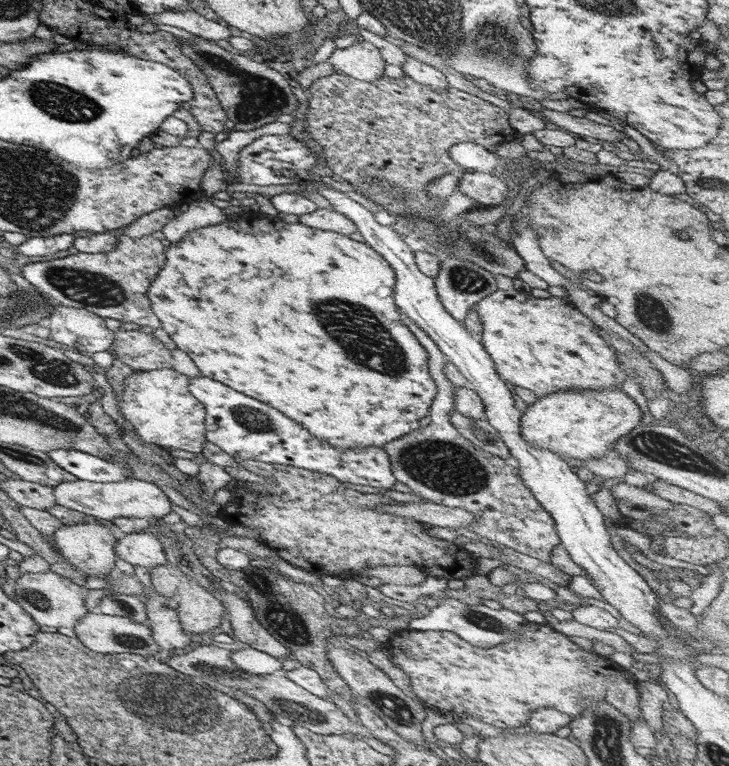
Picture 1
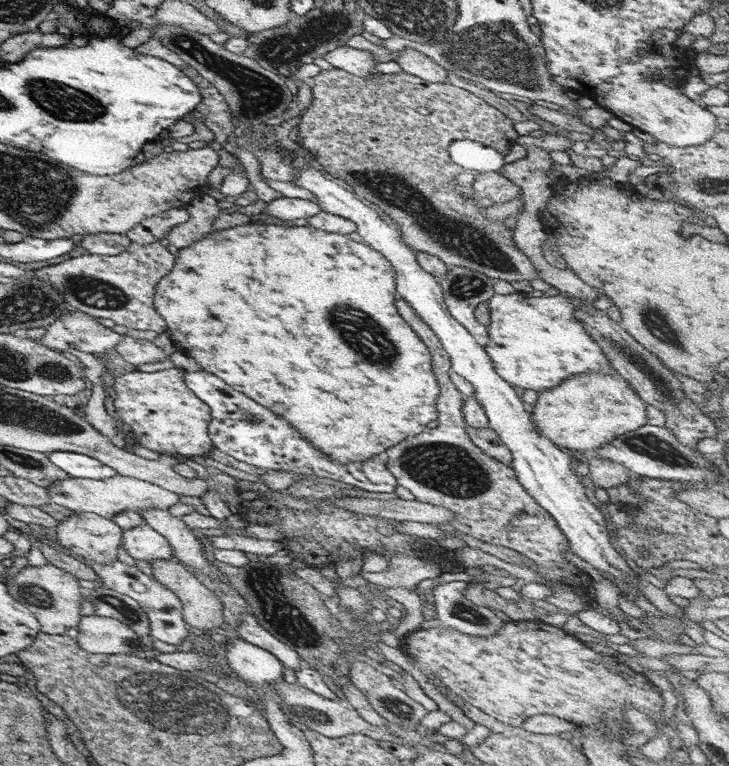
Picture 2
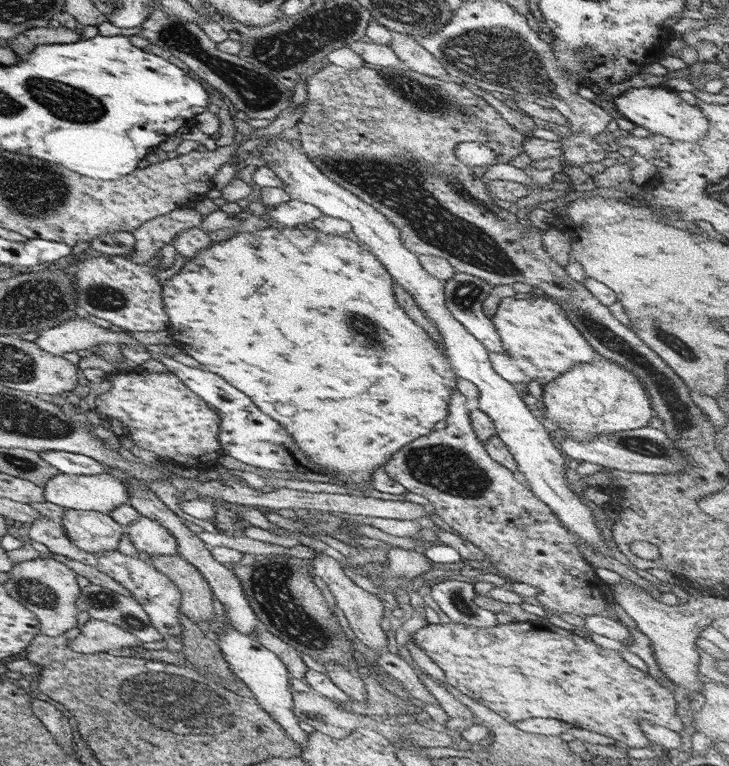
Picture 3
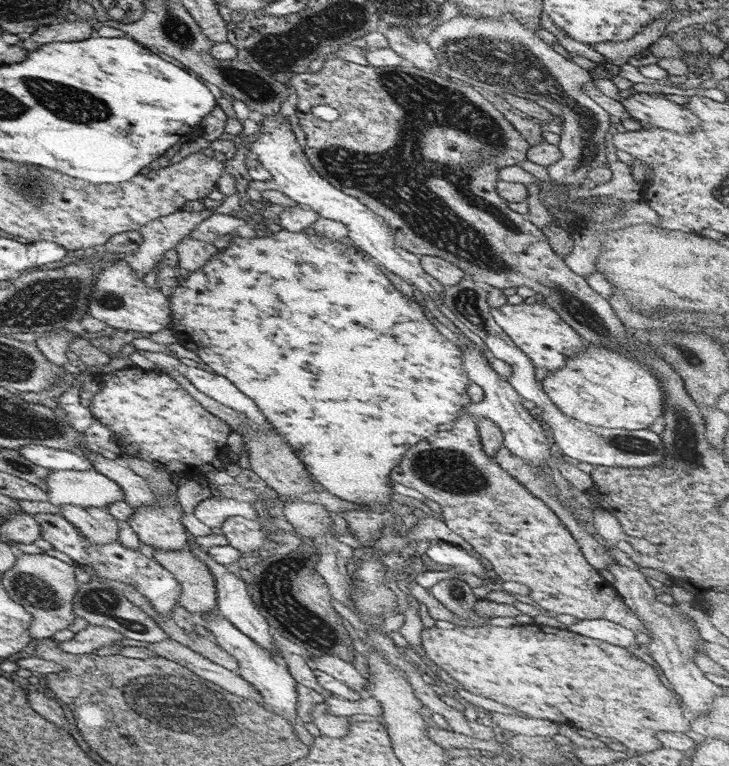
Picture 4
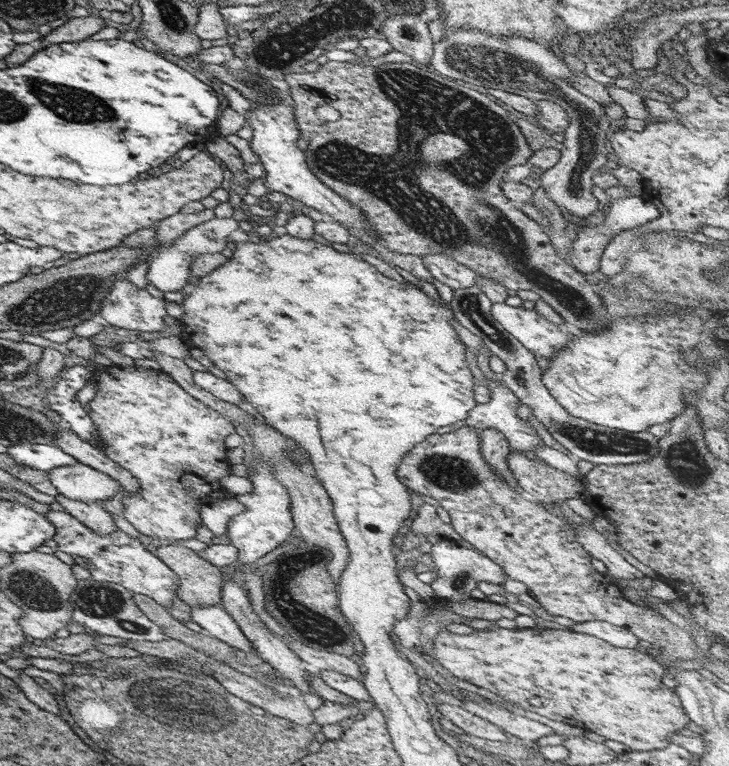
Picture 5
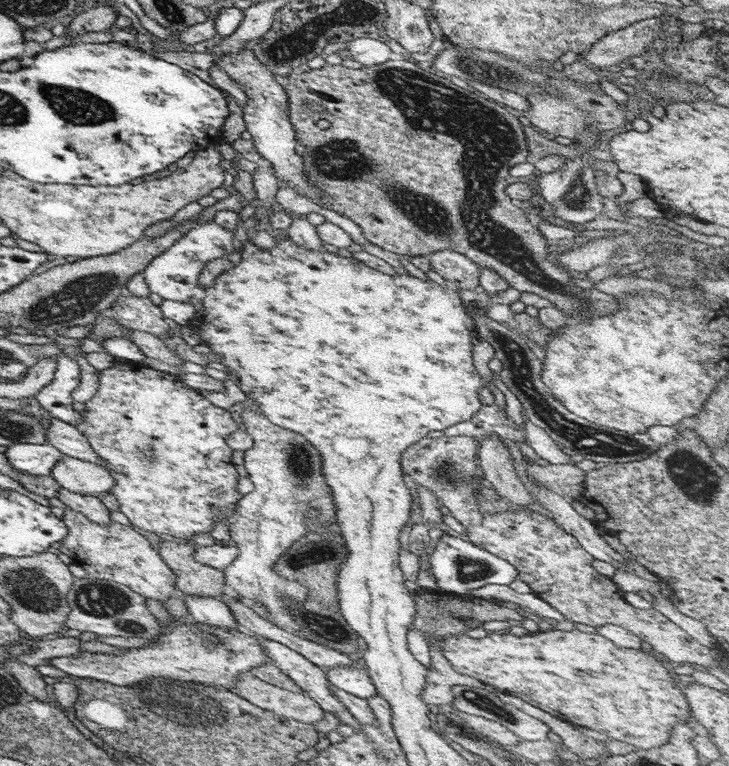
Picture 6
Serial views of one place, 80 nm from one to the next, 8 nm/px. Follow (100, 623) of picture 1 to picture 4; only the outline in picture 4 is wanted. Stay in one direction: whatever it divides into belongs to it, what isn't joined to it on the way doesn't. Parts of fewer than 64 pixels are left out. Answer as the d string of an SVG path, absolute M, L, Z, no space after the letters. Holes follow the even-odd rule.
M85 626L83 630L77 632L71 640L65 642L56 642L58 647L66 653L74 655L86 655L99 650L103 646L111 645L117 641L121 641L123 636L117 634L111 628L103 628L103 626Z

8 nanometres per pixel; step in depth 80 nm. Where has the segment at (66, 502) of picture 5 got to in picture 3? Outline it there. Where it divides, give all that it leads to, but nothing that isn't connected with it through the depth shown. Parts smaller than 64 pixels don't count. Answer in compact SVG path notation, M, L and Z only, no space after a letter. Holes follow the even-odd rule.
M65 509L61 521L65 537L71 540L77 549L87 553L107 553L117 549L117 542L125 534L123 526L114 522L108 515L89 510Z

